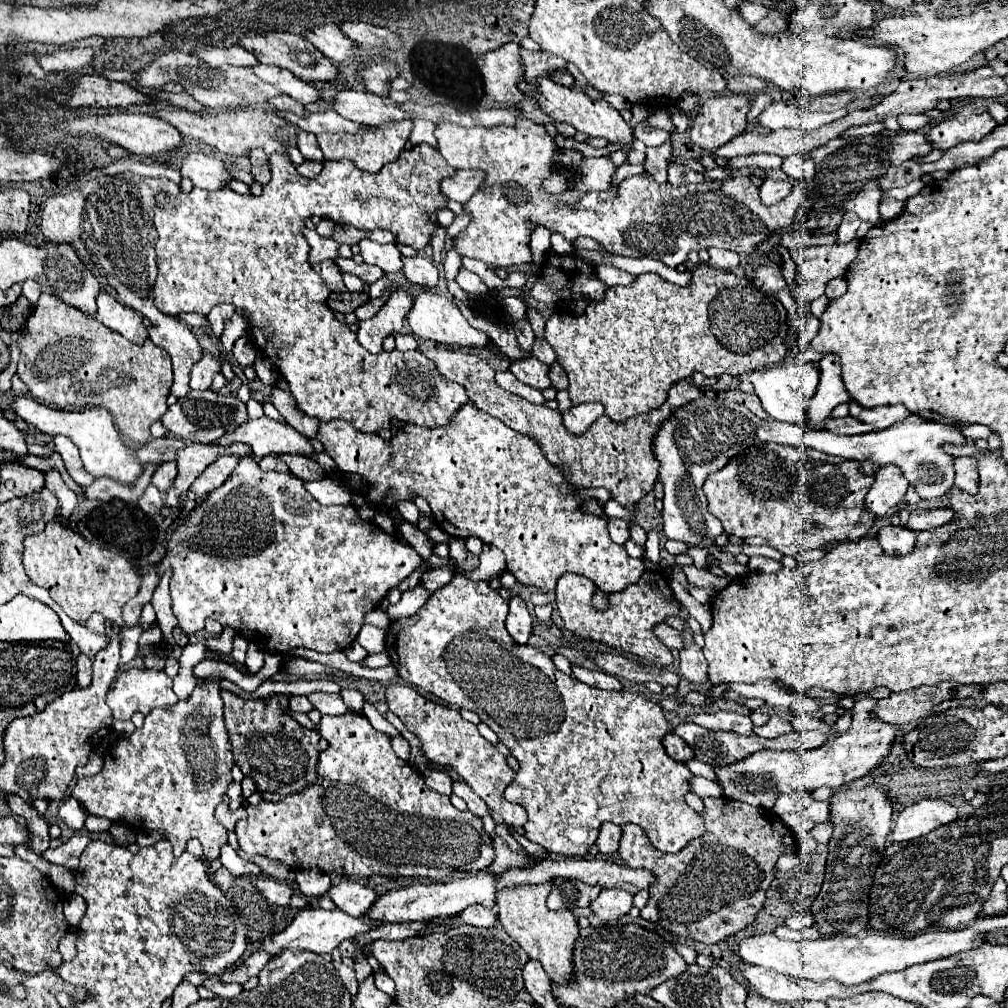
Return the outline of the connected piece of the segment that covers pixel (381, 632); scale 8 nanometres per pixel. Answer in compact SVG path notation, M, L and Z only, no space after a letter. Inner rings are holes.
M365 625L359 635L357 635L357 641L369 651L369 653L381 653L385 651L385 629L379 629L379 627L371 627L371 625Z

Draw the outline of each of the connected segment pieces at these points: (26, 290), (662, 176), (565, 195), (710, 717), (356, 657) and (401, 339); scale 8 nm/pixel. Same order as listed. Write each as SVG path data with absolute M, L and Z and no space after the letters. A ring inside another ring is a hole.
M27 279L21 287L23 287L23 295L25 295L31 303L37 303L37 299L39 299L39 295L41 295L43 287L41 287L41 285L37 285L37 283L33 283L31 279Z
M665 143L663 147L647 147L643 175L649 175L655 183L667 183L669 161L671 161L671 143Z
M589 157L589 159L583 159L579 169L577 169L575 187L559 193L557 199L561 203L575 203L585 193L605 191L609 187L609 183L611 183L611 175L613 173L615 173L615 165L613 165L613 161L609 157L597 157L597 159Z
M729 711L699 713L693 717L693 723L707 727L707 729L733 731L739 735L753 735L753 721L749 719L749 715L741 715L741 713L729 713Z
M355 641L353 645L349 645L349 647L345 649L345 655L347 655L349 661L357 661L357 663L361 663L361 661L365 661L365 657L367 657L369 653Z
M405 333L405 335L395 335L395 341L397 341L397 349L399 351L409 351L409 349L417 349L417 341L413 335Z

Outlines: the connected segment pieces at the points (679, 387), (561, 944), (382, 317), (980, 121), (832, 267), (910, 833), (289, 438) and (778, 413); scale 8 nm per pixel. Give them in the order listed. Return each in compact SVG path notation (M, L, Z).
M419 345L419 351L437 363L437 369L443 377L461 383L467 389L469 399L475 403L475 407L489 413L491 417L501 419L511 429L533 437L533 441L537 441L537 445L541 447L545 459L555 467L559 467L571 485L605 487L611 493L611 497L623 507L637 505L653 489L659 477L661 463L653 459L653 435L657 435L657 427L661 427L661 423L665 423L665 419L669 419L675 409L699 397L699 387L683 379L669 389L667 401L651 413L637 415L627 423L613 423L609 417L601 415L599 419L593 421L593 425L585 435L571 435L563 429L563 417L559 411L551 411L545 405L533 405L501 389L495 383L493 369L481 357L465 351L447 351L425 345Z
M551 883L503 889L497 893L497 913L503 929L523 947L531 959L545 967L551 981L565 985L573 979L573 945L579 937L579 925L573 913L557 913L545 905L549 891Z
M405 289L393 291L385 307L373 319L359 323L359 331L357 331L359 343L369 353L381 353L385 337L399 333L403 329L403 321L407 319L411 307L413 307L413 299Z
M965 107L959 113L949 115L941 123L933 125L927 137L937 149L943 151L957 143L981 141L989 131L993 131L993 127L997 127L997 123L987 111L969 113L969 107Z
M853 239L845 245L835 247L801 247L793 249L793 261L797 265L797 287L791 291L793 297L813 301L825 293L825 283L833 277L843 277L849 263L857 257L859 241Z
M921 799L905 807L891 831L891 841L911 841L919 839L939 825L951 823L957 819L957 809L945 799Z
M269 417L249 419L229 435L223 435L217 443L231 445L233 441L249 443L253 447L255 457L263 457L267 453L295 453L295 455L315 453L311 441L305 435Z
M781 363L769 369L753 371L751 383L755 385L755 395L761 399L763 409L771 419L787 421L787 423L805 423L807 407L819 385L819 367L813 363Z

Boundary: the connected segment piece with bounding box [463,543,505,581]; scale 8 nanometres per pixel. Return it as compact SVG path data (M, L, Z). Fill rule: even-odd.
M483 545L483 551L481 551L481 565L475 569L475 571L466 571L463 573L475 581L479 579L491 579L495 575L499 575L501 571L505 571L505 556L504 553L493 545Z

